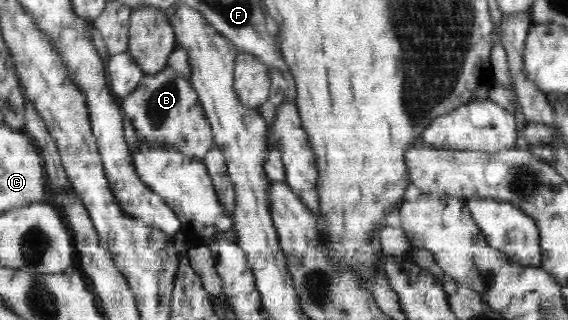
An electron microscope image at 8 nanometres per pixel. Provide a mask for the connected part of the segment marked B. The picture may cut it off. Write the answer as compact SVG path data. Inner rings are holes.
M169 65L156 76L144 76L134 92L119 101L123 115L130 118L137 136L146 139L152 147L170 147L203 160L206 152L215 146L210 121L191 80L183 79Z

